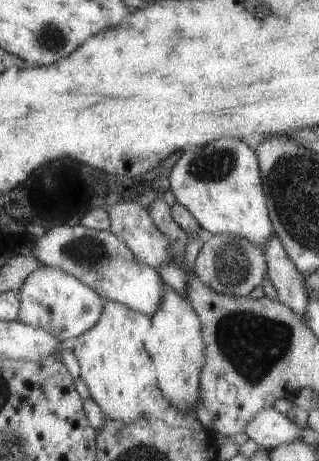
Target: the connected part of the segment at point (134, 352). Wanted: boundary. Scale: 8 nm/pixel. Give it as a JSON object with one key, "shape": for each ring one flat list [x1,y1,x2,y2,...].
{"shape":[[105,300,103,314,95,326,71,342,80,366,80,378,106,418,125,424,135,422,146,410,157,387,152,357,145,348,145,334,151,319,124,303]]}

